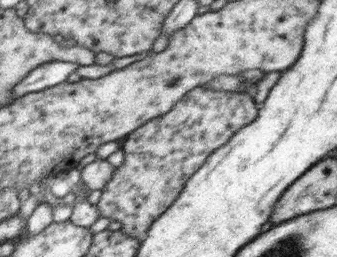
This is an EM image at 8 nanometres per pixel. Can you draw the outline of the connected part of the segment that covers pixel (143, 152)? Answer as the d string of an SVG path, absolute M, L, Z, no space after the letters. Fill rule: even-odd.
M202 86L189 90L167 114L150 119L121 140L122 163L114 169L111 179L100 189L100 198L98 203L94 204L100 217L109 217L112 221L118 221L122 233L139 239L143 233L151 229L155 219L176 201L184 187L184 182L200 170L207 161L208 155L227 143L237 130L251 123L258 113L259 106L253 102L252 95L249 93L213 91Z

